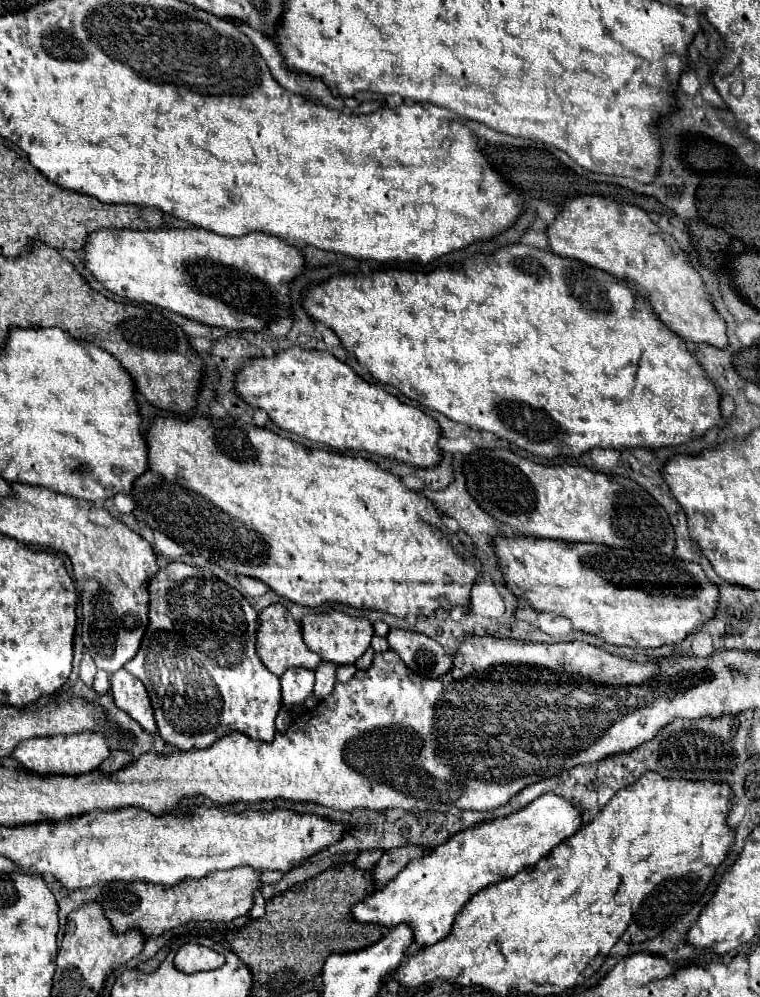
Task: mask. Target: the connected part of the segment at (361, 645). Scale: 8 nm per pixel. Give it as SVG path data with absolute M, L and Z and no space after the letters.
M339 610L303 616L301 630L303 630L305 644L323 660L335 664L355 664L355 660L361 658L363 652L369 648L369 642L373 638L373 624L367 618L353 618Z

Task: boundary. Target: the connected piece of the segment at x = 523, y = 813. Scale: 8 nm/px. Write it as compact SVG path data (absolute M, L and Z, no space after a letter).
M547 792L533 800L527 808L457 832L451 840L433 848L423 858L409 862L395 880L355 906L355 918L359 922L375 922L381 926L397 926L407 922L415 926L415 942L423 946L437 944L453 932L457 914L479 890L513 878L523 868L535 866L581 826L581 806Z

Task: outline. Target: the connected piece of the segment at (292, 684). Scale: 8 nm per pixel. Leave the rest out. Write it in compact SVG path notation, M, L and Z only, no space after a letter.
M291 668L291 672L285 672L281 676L283 702L287 706L303 704L309 696L313 696L313 686L315 686L315 676L311 670Z

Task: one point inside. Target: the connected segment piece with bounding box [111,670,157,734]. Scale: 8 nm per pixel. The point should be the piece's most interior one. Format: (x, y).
(129, 694)

